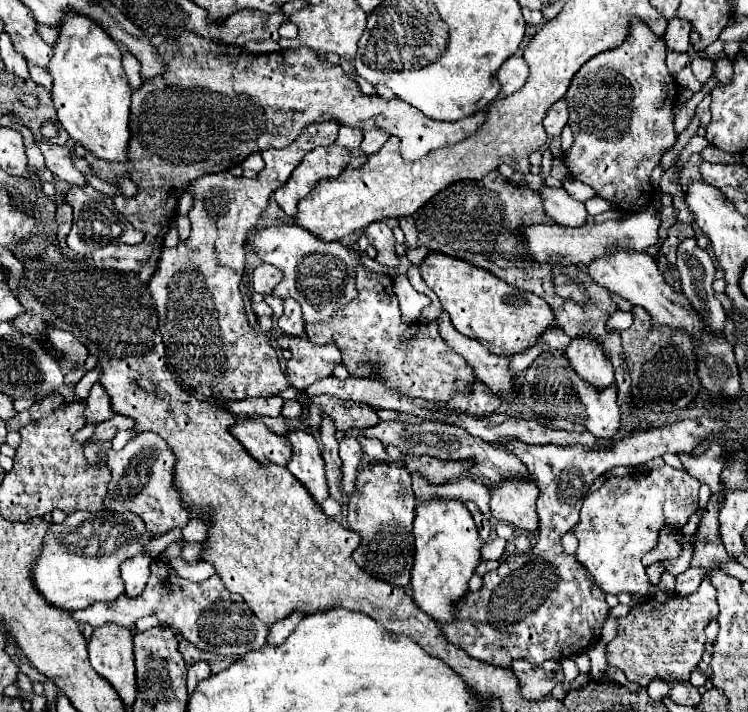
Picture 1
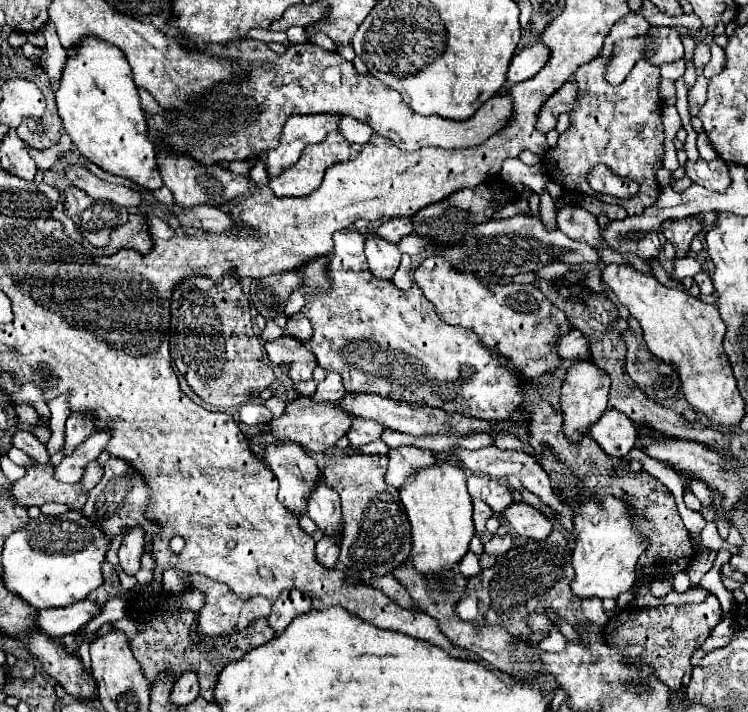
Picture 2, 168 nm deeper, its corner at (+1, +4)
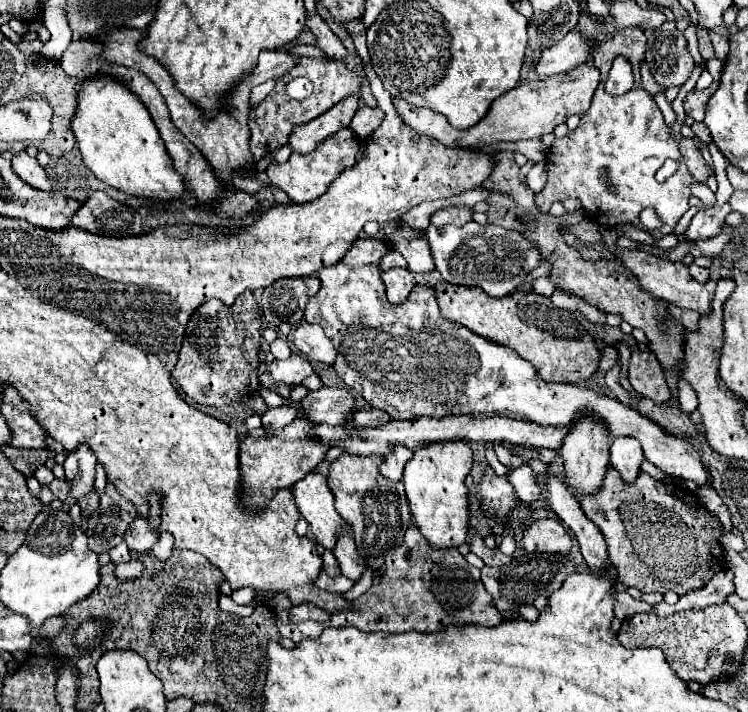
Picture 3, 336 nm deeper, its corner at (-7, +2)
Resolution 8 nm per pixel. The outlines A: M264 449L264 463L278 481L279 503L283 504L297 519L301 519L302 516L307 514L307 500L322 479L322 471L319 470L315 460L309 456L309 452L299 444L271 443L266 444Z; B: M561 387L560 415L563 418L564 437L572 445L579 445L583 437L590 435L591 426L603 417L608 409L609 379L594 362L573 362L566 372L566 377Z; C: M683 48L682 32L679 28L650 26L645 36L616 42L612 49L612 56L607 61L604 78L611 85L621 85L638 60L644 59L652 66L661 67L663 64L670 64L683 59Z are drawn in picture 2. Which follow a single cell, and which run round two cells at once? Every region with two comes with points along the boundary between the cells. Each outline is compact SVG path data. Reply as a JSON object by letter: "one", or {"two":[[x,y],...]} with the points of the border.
{"A":"one","B":"one","C":"one"}

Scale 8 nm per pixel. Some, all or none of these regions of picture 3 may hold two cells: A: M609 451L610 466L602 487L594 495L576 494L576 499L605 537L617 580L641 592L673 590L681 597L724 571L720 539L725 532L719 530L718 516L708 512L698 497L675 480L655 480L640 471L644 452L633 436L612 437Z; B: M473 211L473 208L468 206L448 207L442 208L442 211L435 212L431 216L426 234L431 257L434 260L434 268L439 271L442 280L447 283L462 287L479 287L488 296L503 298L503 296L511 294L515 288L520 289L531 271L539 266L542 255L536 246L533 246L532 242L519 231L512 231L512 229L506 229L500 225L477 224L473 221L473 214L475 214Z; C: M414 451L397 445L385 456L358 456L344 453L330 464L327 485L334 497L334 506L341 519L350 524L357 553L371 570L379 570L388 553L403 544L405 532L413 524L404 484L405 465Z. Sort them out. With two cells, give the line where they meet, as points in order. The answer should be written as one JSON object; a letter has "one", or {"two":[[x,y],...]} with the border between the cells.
{"A":{"two":[[610,465],[625,482],[632,482],[639,470]]},"B":{"two":[[472,220],[467,221],[461,226],[445,224],[437,227],[432,223],[430,224]]},"C":{"two":[[384,456],[378,469],[388,479],[401,482]]}}

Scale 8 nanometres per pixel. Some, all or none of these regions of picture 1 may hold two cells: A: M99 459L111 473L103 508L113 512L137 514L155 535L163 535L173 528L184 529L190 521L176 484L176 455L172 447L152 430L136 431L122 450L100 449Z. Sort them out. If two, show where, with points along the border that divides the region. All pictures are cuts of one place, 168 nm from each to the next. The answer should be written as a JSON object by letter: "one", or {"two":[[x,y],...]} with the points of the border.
{"A":"one"}

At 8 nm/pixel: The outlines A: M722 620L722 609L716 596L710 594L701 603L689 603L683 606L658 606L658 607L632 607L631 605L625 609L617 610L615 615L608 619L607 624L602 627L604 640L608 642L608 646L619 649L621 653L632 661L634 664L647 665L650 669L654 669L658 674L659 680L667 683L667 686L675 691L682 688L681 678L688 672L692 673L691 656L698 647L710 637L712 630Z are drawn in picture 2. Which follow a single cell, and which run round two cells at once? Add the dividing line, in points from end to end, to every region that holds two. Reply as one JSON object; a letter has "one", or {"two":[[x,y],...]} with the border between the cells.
{"A":"one"}

